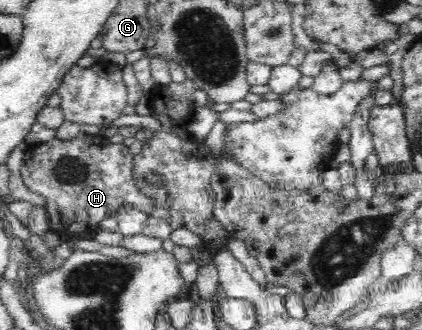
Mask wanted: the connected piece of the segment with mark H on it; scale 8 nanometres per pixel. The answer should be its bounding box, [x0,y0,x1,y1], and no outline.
[20,133,183,243]

